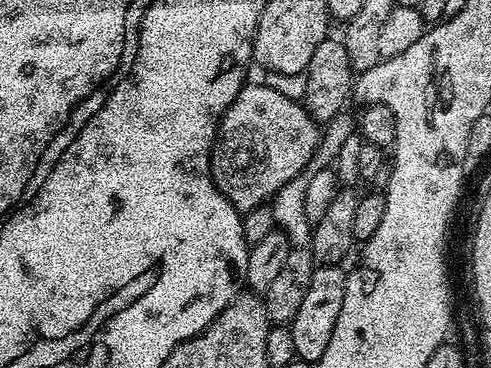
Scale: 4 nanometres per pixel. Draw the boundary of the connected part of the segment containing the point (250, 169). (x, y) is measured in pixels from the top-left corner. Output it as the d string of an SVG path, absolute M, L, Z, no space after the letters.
M265 82L245 83L238 98L224 111L212 144L212 181L218 190L243 214L252 208L259 208L272 195L283 193L283 186L292 178L307 169L312 156L319 146L322 135L321 125L310 115L298 100L291 100L271 89Z

